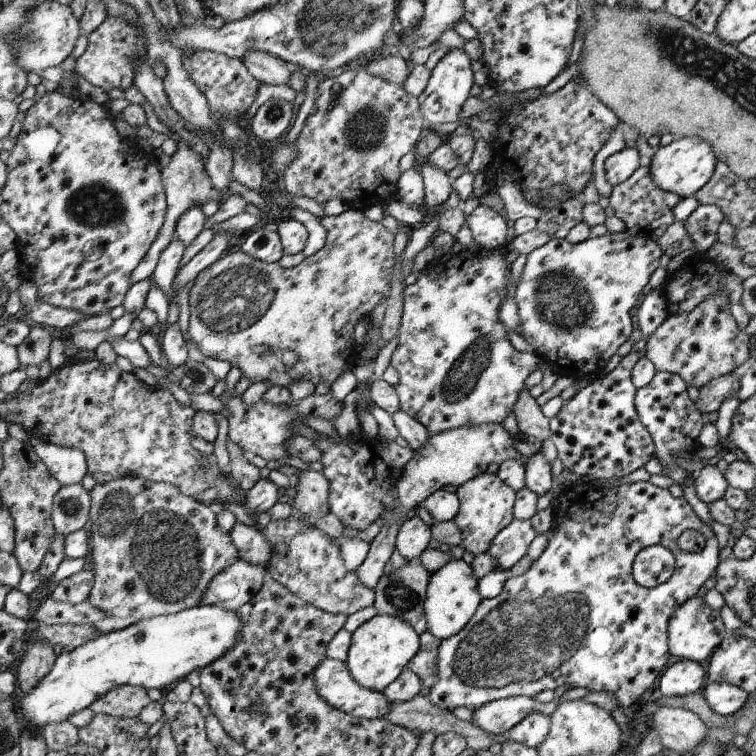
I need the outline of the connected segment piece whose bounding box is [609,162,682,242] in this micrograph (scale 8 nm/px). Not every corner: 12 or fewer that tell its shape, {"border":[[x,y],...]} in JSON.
{"border":[[643,163],[614,186],[610,207],[632,238],[657,242],[682,200]]}

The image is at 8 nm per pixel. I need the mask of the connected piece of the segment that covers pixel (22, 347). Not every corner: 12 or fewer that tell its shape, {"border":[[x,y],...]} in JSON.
{"border":[[32,325],[18,346],[20,369],[48,360],[52,334]]}

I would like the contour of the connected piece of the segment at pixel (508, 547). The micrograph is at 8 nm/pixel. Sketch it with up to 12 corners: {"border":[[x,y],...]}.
{"border":[[514,519],[487,554],[511,570],[536,536],[530,520]]}

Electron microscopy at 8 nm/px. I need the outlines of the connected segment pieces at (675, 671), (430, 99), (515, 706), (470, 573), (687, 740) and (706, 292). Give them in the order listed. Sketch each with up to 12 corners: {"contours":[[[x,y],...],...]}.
{"contours":[[[683,659],[666,667],[658,686],[663,696],[704,688],[699,662]],[[451,49],[418,96],[427,124],[461,122],[471,60]],[[519,695],[474,710],[473,725],[498,735],[532,712],[550,717],[556,702]],[[464,560],[430,576],[424,613],[441,642],[474,617],[482,596]],[[680,707],[649,718],[663,748],[681,755],[707,738],[706,723]],[[696,252],[666,277],[669,315],[726,292],[738,329],[750,322],[742,280]]]}

